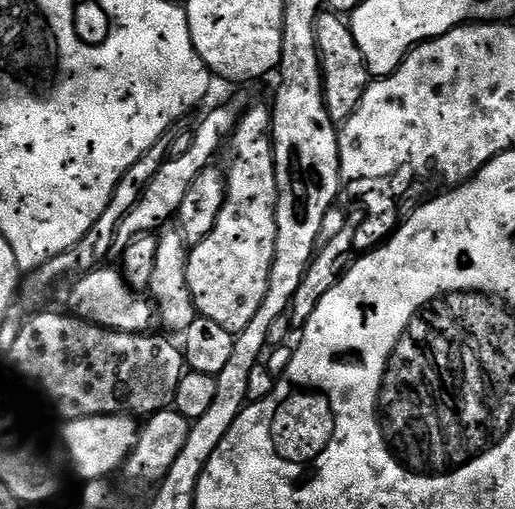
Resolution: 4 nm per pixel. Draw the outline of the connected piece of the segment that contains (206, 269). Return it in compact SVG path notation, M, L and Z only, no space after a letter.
M251 105L238 120L238 125L228 138L230 146L230 167L225 167L226 199L220 208L216 228L200 245L189 251L186 260L188 288L194 301L194 309L208 320L216 320L220 328L228 328L232 335L237 334L256 316L264 296L268 292L268 280L278 247L278 185L276 184L276 164L274 163L274 139L272 127L274 115L271 107Z

